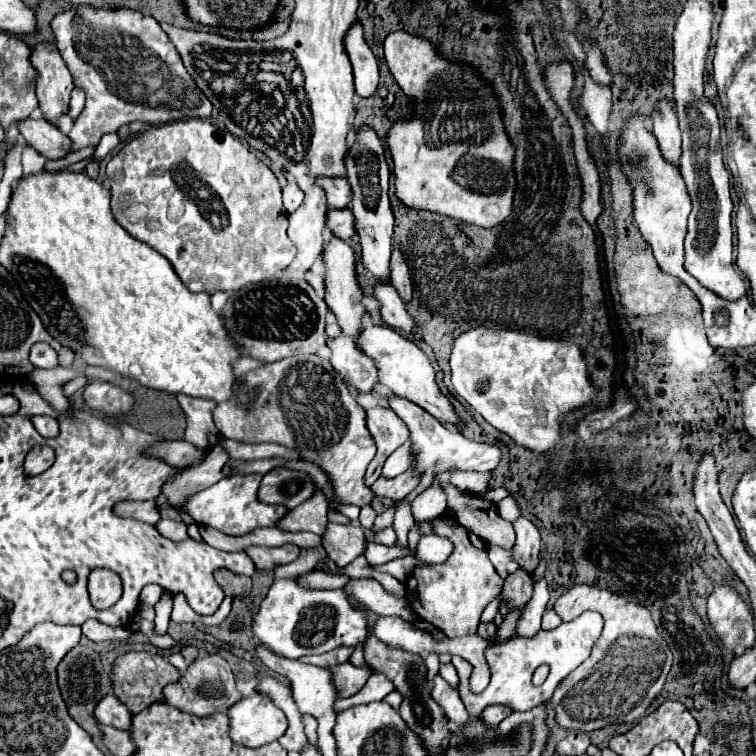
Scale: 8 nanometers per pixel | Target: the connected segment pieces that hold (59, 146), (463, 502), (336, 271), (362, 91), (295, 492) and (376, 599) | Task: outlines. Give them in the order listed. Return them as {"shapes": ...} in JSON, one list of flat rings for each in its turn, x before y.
{"shapes":[[[26,118,26,120,16,122,16,128,20,130,26,144,30,144,34,150,38,150,48,160,64,158,70,152,70,138,62,134,48,120]],[[450,482,440,484,448,496,448,508,454,510,462,526,470,528,488,544,498,544,504,550,514,546,514,528,510,522,502,520,496,504,468,492,460,492]],[[332,236,330,244,324,250,324,258,326,258,326,270,328,270,328,274,326,274,326,304,336,314,342,332,354,340,360,330,360,318,364,314,364,306,360,304,362,292,360,292,360,286,356,282,356,272,354,272,354,250,350,248,348,242]],[[360,24,348,30,348,34,344,36,344,48,348,50,348,58,352,62,356,94,362,98,372,96,378,86,378,62,368,44,364,42]],[[278,466,264,474,258,498,264,504,282,504,286,510,292,510,310,498,312,492,314,482,304,472]],[[362,578,362,580,350,580,344,586,344,592,360,606,364,606,366,610,378,614,378,616,400,616,406,622,414,622,416,614,410,608,408,602,394,598,392,594,388,594,382,584,374,578]]]}

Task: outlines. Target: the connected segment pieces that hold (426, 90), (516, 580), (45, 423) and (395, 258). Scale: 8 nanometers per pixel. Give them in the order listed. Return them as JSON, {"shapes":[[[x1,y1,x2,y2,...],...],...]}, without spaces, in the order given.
{"shapes":[[[402,30,392,32,385,38,384,59,398,86,410,98,414,98,418,106,412,120,398,120,388,132,388,148,394,158,396,196,412,208,428,208,482,228,498,226,510,216,516,178,512,170,514,146,504,132,500,108,492,92,488,92,486,84,476,76,476,72,448,64,436,54,428,40]],[[516,570,504,580,498,612,504,616,508,614,508,610,520,610,520,606,524,606,530,598,532,598,532,578,530,574]],[[36,416,36,430,44,436,44,438,54,438,60,432,60,424,56,418,52,416]],[[396,246,392,248,392,262,390,262,390,266,392,266,392,270,390,270,390,284,396,288,400,298,404,298,404,302,410,304,410,298,412,298,410,272,408,272,408,266,404,262,402,252]]]}

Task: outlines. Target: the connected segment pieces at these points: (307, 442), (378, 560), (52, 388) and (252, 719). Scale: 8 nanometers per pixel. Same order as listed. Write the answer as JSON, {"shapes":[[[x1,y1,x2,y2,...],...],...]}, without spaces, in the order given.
{"shapes":[[[316,354,284,358,272,364,266,364,260,370,248,372,246,376,242,376,242,384,246,388,260,386,260,398,256,400,256,406,252,410,240,408,234,400,222,402,216,406,214,424,226,438,246,442,246,444,272,442,272,444,286,446,290,450,298,450,302,460,318,464,328,474,330,484,332,484,332,502,330,502,332,512,338,512,338,506,348,506,348,504,364,506,366,500,374,498,372,490,364,484,364,474,366,474,368,464,376,456,376,444,370,432,366,430,364,408,354,400,342,376,330,366,328,360,322,360]],[[366,540,364,556,368,558,368,564,372,566,380,566,380,564,386,564,386,562,408,556,408,554,414,554,414,552,410,552,408,548,400,550,396,546,384,546,384,544,376,544,374,540]],[[36,368,26,380,34,382,40,390,40,396,56,410,56,412,61,412,65,415,68,415,68,400,66,396,62,394,62,384,68,382,70,378,78,376,80,372,72,370,72,368,50,368,50,370,40,370]],[[260,692,238,700,226,714,230,718,230,738,240,746,256,748,274,742,288,728,284,712]]]}

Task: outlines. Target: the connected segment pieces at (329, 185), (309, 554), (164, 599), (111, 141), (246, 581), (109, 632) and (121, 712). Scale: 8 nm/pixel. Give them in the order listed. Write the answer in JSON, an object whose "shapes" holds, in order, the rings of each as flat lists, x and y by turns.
{"shapes":[[[320,178,320,182,316,182,326,198,328,198,328,204,332,208,348,208,350,204,350,186,346,182,346,178]],[[323,546,303,548,296,561,280,566,275,570,274,579,290,578,308,573,325,557,327,557,327,553]],[[164,590,164,594,160,596,158,604,154,606,154,610,154,626,156,626,156,632,158,632,158,634,166,634,172,612,172,592,170,592,170,590]],[[116,132,102,136,100,144,96,146,96,150,94,150,94,154,92,154,94,162,100,162,100,160,102,160,106,154,110,154,116,146,118,146,118,134,116,134]],[[220,568,220,570,214,572,214,578,216,578,216,582,222,586,222,590,224,590,226,594,236,594,236,596,240,596,242,592,248,592,248,590,252,588,252,582,250,582,252,578,232,574,232,570]],[[88,620,82,624,82,634,92,640,92,642,102,642,102,640,122,640,130,636,128,628,120,626,104,626,100,620]],[[106,694,106,696,96,704,94,718,96,718,100,724,114,726,114,728,120,728,120,730,128,730,132,712,128,712,128,708,126,708,114,694]]]}

